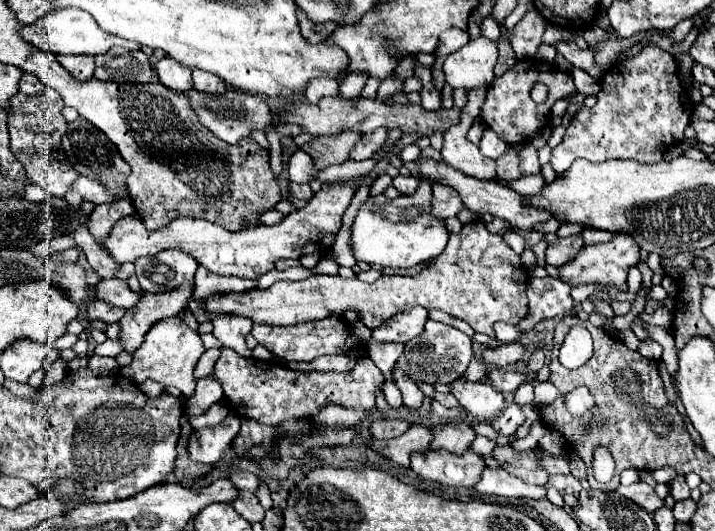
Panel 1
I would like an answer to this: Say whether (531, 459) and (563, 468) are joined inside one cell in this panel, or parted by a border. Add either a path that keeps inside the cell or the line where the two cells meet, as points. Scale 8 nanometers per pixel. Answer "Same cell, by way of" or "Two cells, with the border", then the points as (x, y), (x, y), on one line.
Two cells, with the border (542, 452), (543, 467), (545, 467), (545, 469), (550, 474)

